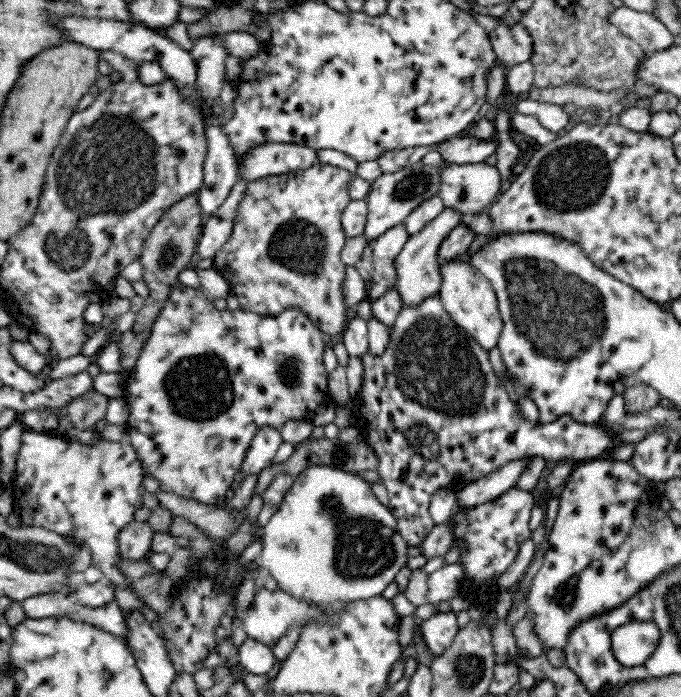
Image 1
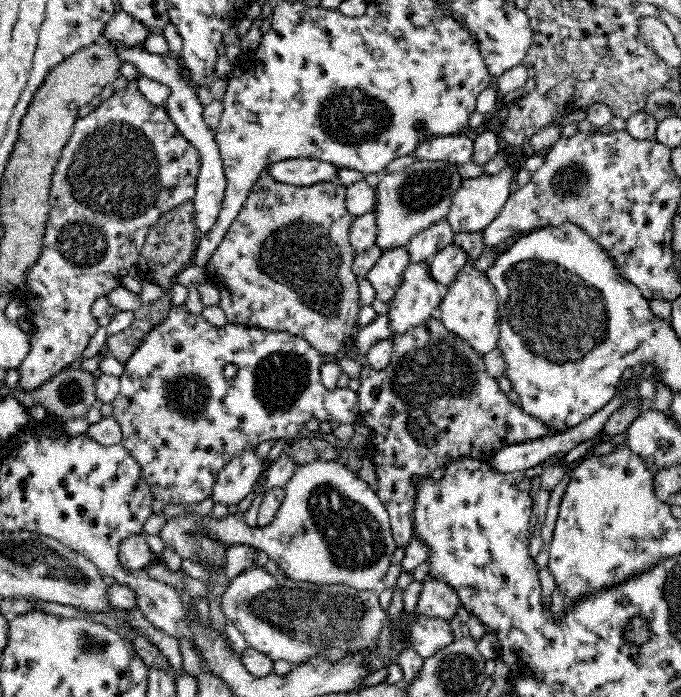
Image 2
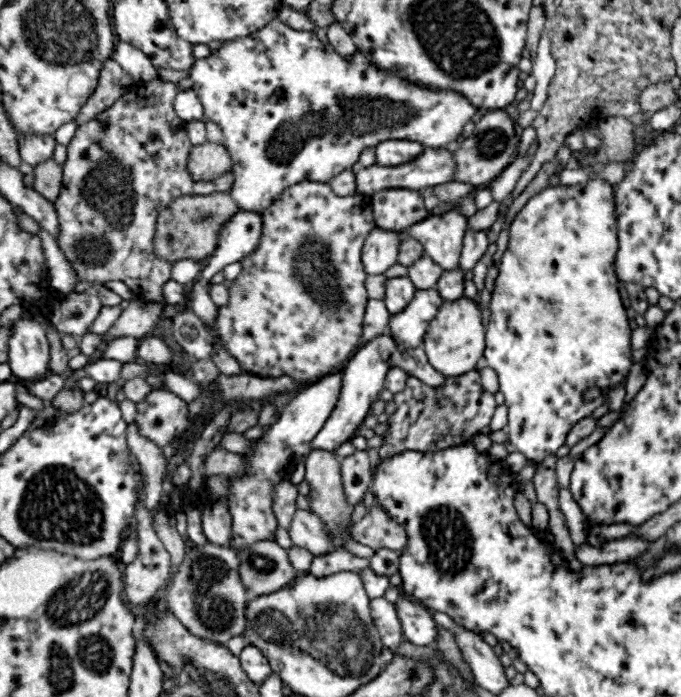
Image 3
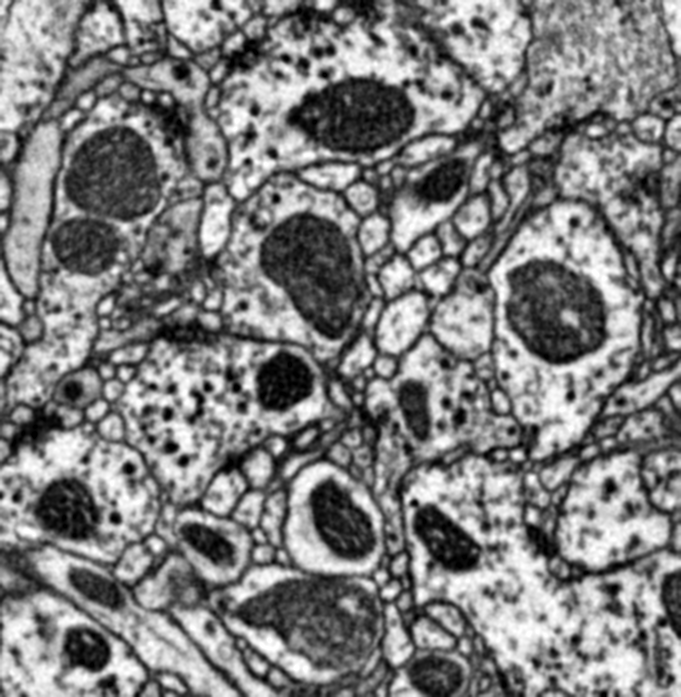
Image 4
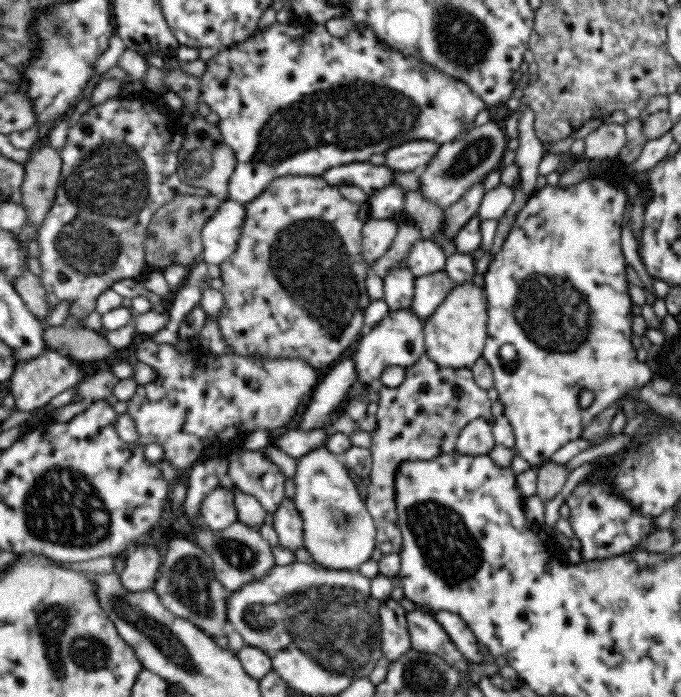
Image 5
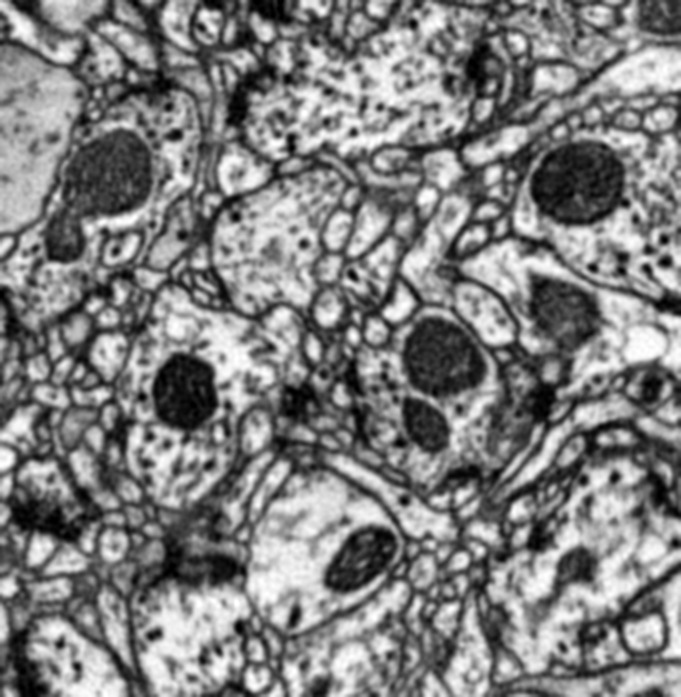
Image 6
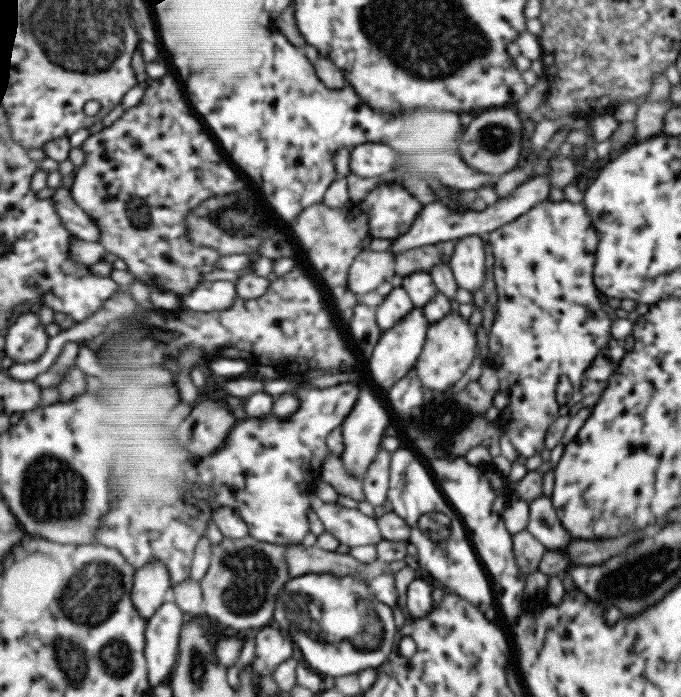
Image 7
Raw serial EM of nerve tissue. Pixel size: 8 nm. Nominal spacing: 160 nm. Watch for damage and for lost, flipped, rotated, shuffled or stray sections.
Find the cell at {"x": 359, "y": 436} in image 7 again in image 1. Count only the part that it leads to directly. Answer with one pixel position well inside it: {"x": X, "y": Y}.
{"x": 417, "y": 268}

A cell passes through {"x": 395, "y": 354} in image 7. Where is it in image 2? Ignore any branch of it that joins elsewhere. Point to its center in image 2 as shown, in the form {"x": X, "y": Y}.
{"x": 444, "y": 267}

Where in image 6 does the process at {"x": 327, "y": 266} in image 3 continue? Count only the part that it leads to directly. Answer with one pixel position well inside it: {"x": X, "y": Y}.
{"x": 265, "y": 247}

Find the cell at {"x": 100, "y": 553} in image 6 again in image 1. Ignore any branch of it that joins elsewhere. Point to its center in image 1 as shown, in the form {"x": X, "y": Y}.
{"x": 137, "y": 538}

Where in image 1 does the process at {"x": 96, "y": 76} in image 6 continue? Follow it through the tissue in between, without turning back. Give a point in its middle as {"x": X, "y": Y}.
{"x": 126, "y": 160}

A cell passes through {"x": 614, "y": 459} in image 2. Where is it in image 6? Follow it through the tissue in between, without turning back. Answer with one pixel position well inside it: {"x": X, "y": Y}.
{"x": 611, "y": 534}

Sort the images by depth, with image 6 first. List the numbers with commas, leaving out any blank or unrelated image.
6, 1, 2, 4, 5, 3, 7

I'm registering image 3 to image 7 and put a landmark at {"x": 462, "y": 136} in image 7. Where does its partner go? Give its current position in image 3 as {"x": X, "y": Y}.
{"x": 475, "y": 134}

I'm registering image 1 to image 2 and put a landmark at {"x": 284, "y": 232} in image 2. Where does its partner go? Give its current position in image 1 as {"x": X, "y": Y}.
{"x": 292, "y": 222}

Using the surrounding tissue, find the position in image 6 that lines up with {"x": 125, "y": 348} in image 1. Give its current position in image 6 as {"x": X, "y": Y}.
{"x": 121, "y": 348}

